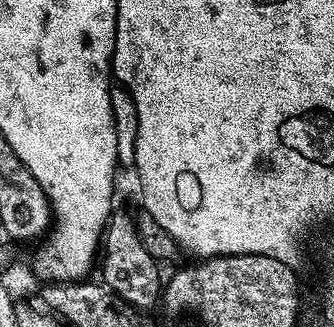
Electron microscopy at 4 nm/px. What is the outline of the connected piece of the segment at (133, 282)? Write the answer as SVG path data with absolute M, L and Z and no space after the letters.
M121 208L114 209L113 213L107 219L107 229L103 235L103 253L99 258L99 270L101 266L100 281L108 286L122 302L136 308L138 311L148 311L148 306L156 307L163 293L163 277L161 278L162 267L159 265L158 259L151 256L151 252L147 252L147 248L143 248L143 244L139 240L139 232L135 225L134 215L128 214Z

